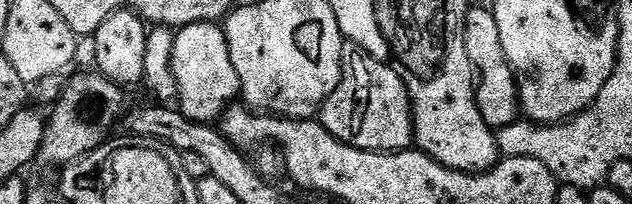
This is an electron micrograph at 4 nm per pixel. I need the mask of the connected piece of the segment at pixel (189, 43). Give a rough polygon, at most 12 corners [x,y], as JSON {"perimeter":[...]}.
{"perimeter":[[181,27],[177,105],[217,121],[240,94],[223,27]]}

